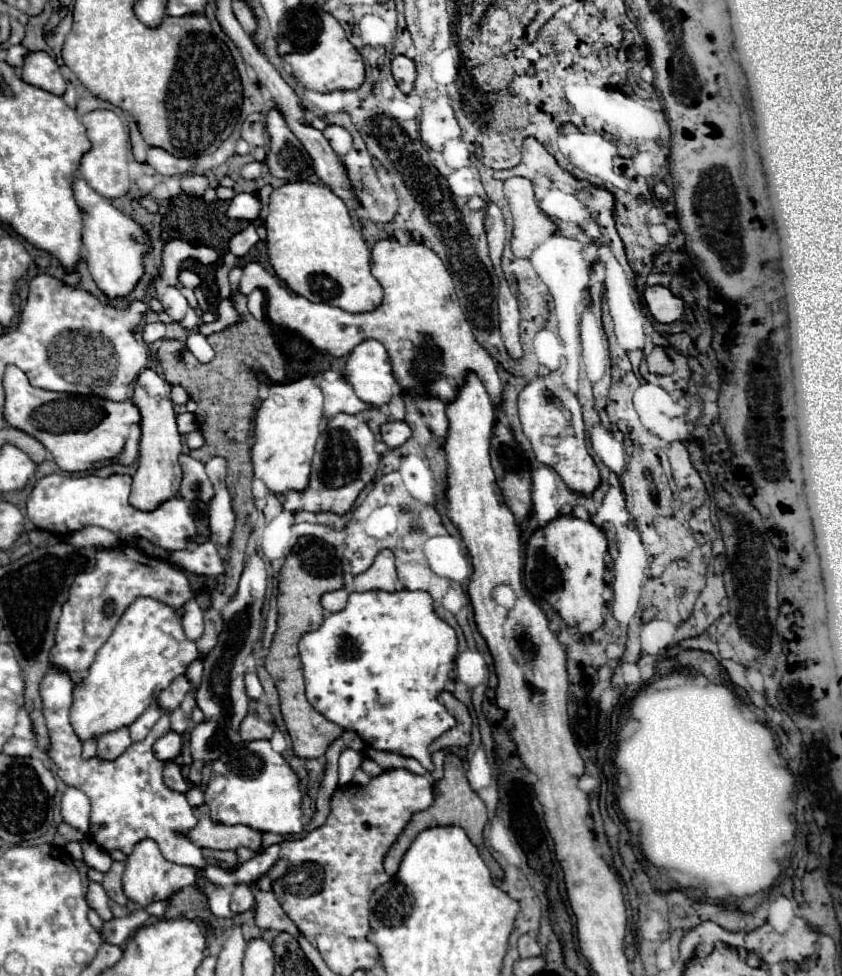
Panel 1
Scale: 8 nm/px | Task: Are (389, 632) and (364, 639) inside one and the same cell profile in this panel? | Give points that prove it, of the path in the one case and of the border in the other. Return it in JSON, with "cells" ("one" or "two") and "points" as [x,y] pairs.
{"cells":"one","points":[[392,635]]}

